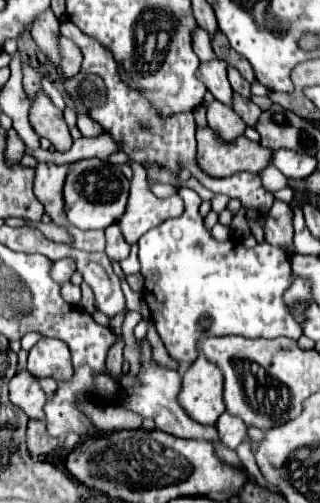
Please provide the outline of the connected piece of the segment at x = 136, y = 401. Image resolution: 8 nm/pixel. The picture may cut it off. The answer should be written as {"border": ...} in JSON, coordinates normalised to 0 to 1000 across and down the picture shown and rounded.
{"border":[[[459,676],[441,680],[441,744],[434,744],[434,755],[441,755],[434,767],[397,771],[397,775],[384,779],[384,787],[378,787],[378,807],[384,807],[384,811],[403,811],[403,815],[441,823],[447,831],[478,831],[497,855],[509,855],[509,859],[522,859],[522,863],[541,863],[541,867],[553,867],[553,871],[659,879],[659,883],[672,887],[672,907],[678,907],[691,918],[703,918],[703,922],[716,922],[716,926],[747,930],[747,934],[766,938],[766,926],[759,926],[759,918],[747,915],[741,899],[722,895],[722,891],[709,891],[709,887],[684,875],[678,851],[672,851],[672,847],[634,847],[634,843],[609,839],[609,835],[572,815],[572,807],[566,807],[559,795],[553,795],[553,783],[559,783],[559,775],[566,775],[566,748],[559,748],[553,740],[541,740],[541,736],[503,732],[503,728],[478,716],[472,692],[466,692],[466,680],[459,680]]]}

